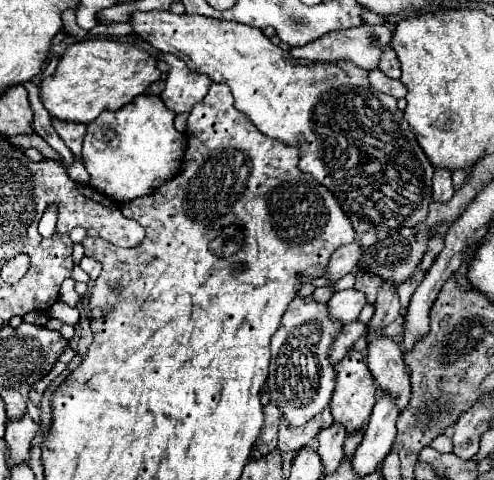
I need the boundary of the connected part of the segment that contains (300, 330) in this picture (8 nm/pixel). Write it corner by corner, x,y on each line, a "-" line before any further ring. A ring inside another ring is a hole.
296,297
288,305
288,311
284,313
282,323
270,343
272,359
268,375
268,393
272,403
276,403
282,411
284,421
288,421
292,427
300,427
306,421
318,417
324,407
330,405
336,371
328,351
340,331
342,325
334,325
326,317
326,305
320,305
310,297

